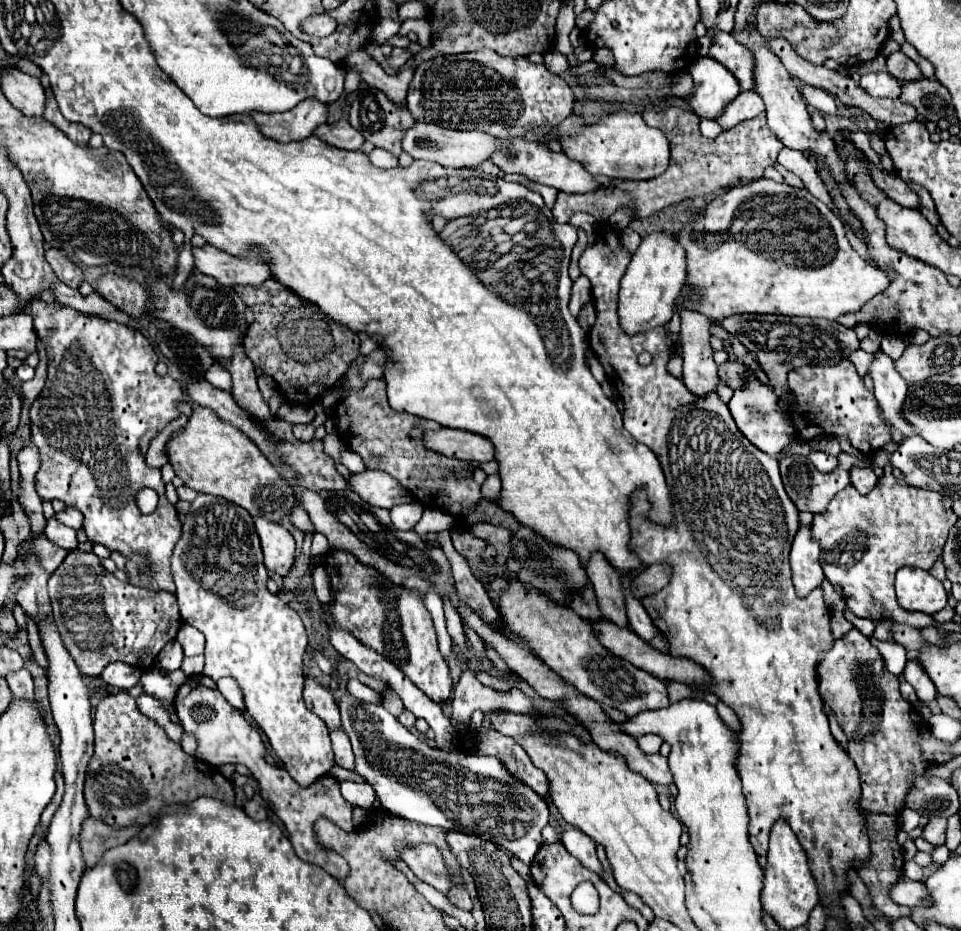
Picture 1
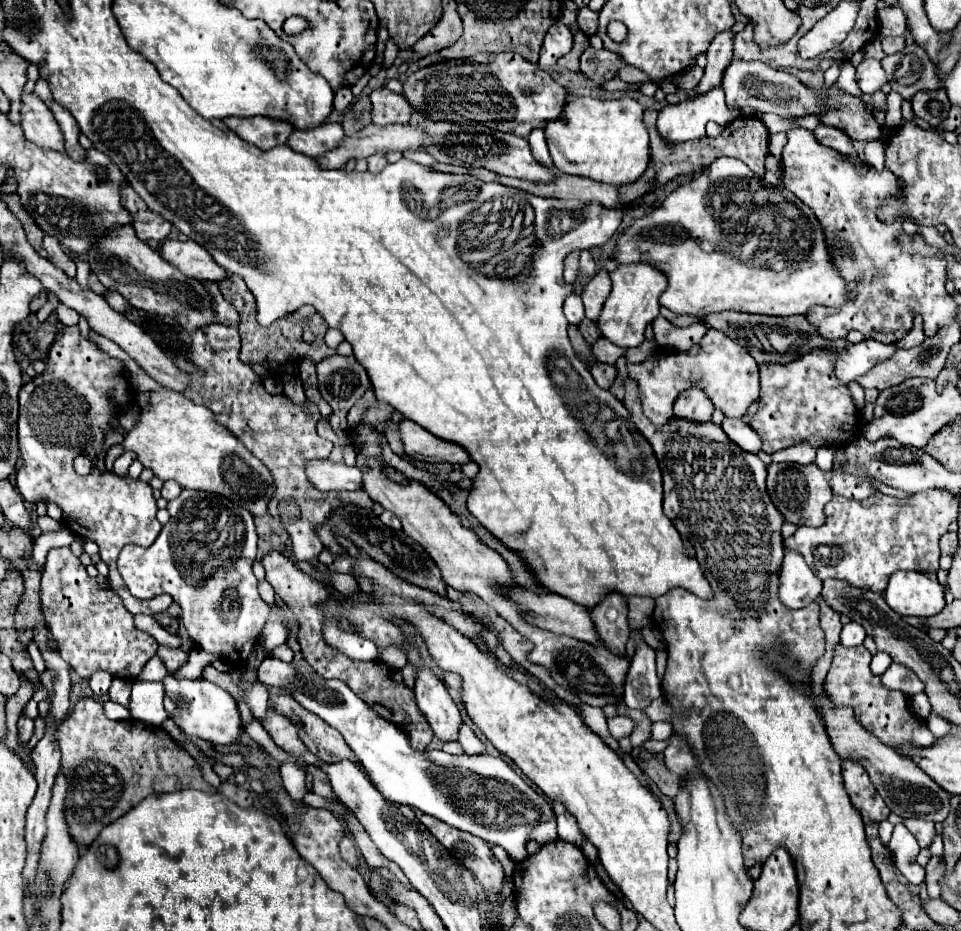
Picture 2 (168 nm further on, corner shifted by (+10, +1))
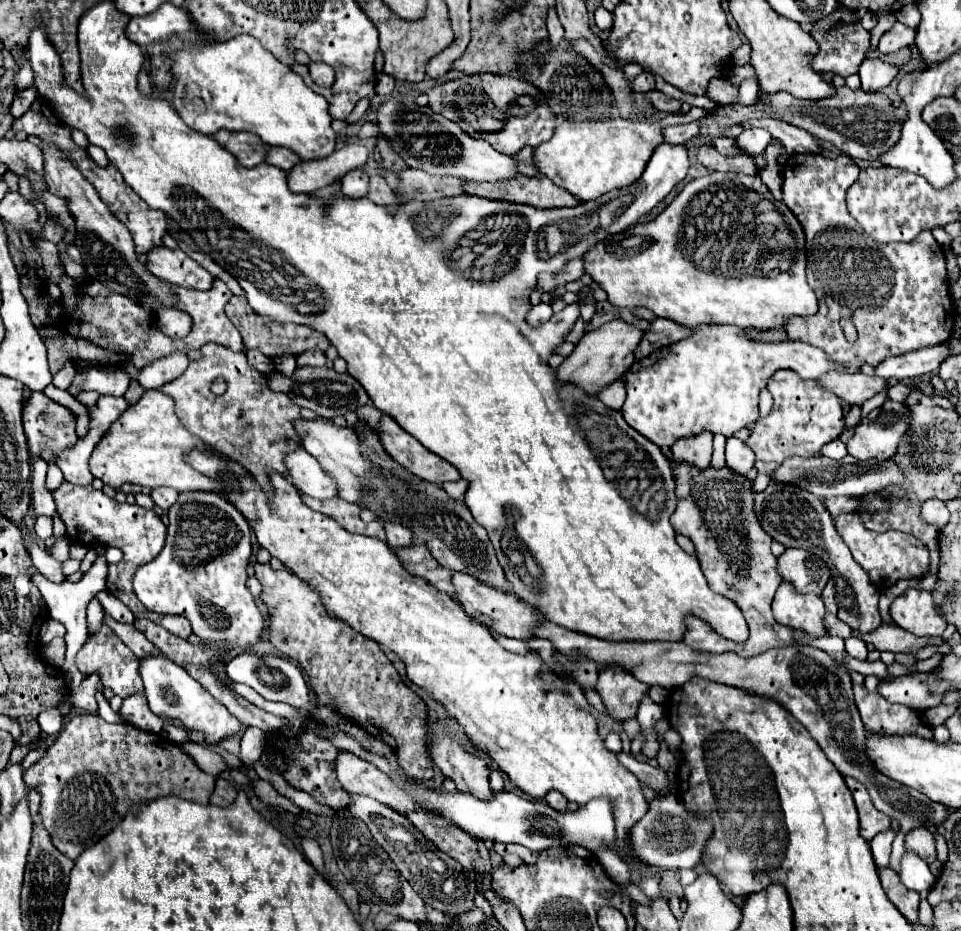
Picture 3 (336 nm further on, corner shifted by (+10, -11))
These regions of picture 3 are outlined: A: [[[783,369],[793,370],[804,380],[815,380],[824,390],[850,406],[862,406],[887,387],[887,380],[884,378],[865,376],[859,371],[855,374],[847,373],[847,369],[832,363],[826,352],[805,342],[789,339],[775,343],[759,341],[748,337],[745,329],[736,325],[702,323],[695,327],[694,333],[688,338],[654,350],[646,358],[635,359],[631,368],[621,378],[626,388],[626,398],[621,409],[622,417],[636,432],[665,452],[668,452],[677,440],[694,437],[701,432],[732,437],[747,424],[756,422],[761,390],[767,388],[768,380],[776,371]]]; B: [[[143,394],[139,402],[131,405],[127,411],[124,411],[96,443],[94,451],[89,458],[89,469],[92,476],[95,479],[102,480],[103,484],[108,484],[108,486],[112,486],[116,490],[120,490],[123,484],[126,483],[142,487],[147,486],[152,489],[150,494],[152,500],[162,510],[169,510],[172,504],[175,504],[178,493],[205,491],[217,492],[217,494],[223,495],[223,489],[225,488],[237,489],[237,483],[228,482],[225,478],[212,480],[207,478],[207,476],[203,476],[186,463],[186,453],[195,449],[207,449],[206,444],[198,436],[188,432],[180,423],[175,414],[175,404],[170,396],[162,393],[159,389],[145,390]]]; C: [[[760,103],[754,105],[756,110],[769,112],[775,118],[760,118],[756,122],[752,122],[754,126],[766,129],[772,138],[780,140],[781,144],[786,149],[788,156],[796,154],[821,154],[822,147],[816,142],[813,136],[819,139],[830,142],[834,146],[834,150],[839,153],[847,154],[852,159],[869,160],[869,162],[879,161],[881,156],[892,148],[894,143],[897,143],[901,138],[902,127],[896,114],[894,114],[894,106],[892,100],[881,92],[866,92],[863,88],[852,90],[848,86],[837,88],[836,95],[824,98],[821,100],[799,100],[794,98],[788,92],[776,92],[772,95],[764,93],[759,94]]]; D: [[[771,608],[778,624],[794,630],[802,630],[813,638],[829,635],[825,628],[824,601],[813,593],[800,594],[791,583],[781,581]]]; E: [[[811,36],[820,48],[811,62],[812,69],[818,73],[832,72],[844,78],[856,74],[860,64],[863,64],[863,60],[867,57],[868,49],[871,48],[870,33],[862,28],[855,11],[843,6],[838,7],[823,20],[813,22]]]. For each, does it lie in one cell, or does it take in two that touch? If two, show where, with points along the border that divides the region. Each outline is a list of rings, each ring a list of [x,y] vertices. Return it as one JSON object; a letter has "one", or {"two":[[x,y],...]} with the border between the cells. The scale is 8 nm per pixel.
{"A":{"two":[[846,373],[832,370],[815,380]]},"B":{"two":[[151,488],[163,485],[173,487],[178,492]]},"C":{"two":[[774,118],[787,121],[813,135]]},"D":"one","E":"one"}

